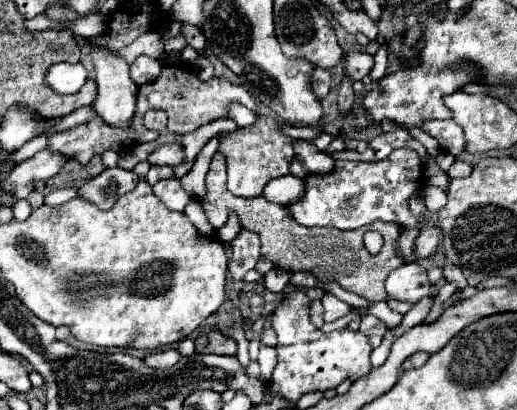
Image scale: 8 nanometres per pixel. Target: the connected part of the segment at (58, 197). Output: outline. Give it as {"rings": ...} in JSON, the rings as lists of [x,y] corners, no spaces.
{"rings":[[[73,188],[53,191],[49,193],[47,196],[45,196],[44,203],[52,207],[59,206],[69,201],[70,199],[76,197],[76,192],[77,189],[73,189]]]}

